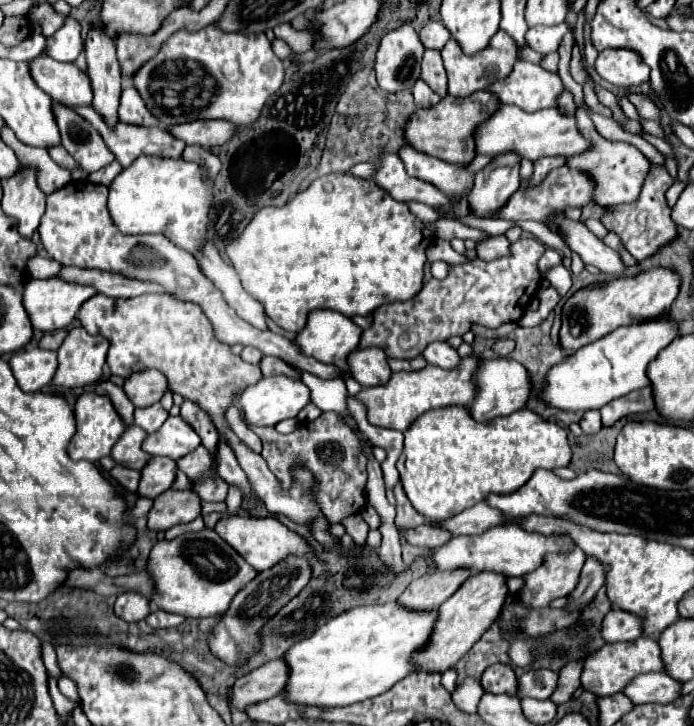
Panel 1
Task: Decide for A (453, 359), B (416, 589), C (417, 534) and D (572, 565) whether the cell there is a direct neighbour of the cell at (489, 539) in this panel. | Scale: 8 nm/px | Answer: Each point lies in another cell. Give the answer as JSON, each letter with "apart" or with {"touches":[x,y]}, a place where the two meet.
{"A":"apart","B":{"touches":[455,569]},"C":{"touches":[441,545]},"D":{"touches":[544,557]}}

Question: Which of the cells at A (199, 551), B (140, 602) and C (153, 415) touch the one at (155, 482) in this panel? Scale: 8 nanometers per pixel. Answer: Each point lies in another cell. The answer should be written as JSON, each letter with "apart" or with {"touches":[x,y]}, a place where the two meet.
{"A":"apart","B":"apart","C":"apart"}

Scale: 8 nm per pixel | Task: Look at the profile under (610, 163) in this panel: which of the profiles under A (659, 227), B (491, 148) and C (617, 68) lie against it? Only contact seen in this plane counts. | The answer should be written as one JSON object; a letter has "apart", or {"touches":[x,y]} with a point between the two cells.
{"A":{"touches":[639,194]},"B":{"touches":[578,128]},"C":"apart"}

